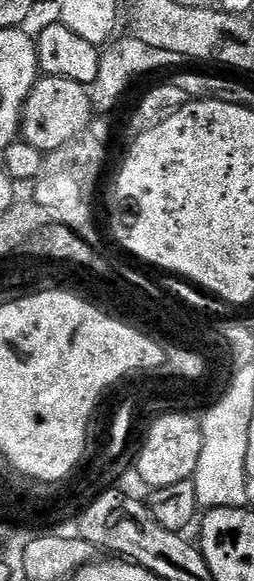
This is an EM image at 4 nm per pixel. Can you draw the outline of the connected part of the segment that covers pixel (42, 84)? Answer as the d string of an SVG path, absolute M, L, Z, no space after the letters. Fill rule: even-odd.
M41 76L30 91L28 102L24 104L24 114L20 117L19 136L30 147L45 155L58 147L70 143L70 139L86 128L94 116L94 101L85 86L61 77Z

